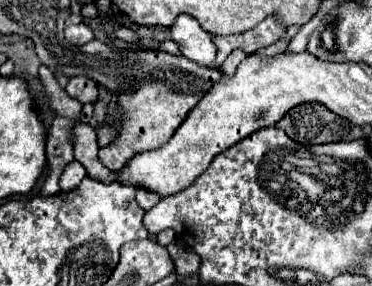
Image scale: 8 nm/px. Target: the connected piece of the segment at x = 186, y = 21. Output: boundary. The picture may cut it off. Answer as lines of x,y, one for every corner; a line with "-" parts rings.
177,16
169,32
189,60
197,62
199,66
213,68
217,48
213,44
213,38
197,24
197,20
193,20
191,16

